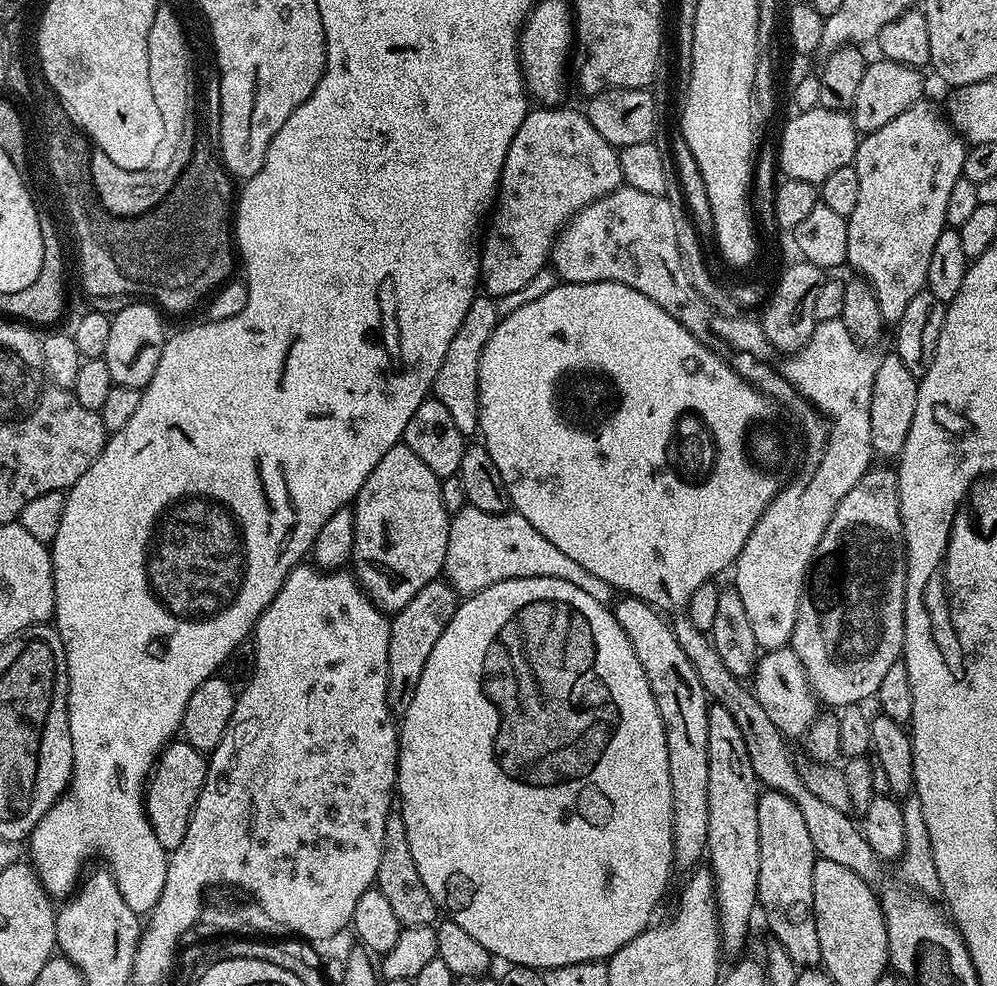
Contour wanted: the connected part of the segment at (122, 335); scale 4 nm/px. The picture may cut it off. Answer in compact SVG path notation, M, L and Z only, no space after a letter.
M132 302L129 308L115 313L110 322L110 334L106 341L106 350L102 359L110 369L110 378L118 386L144 389L154 378L154 370L158 370L158 358L162 358L162 350L166 339L164 320L161 309L152 302Z

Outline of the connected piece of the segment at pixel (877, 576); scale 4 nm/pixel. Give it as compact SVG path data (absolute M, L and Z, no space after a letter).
M873 466L868 469L868 473L838 502L838 510L834 510L834 518L830 518L830 526L822 534L822 542L818 542L816 551L817 559L813 563L809 574L808 583L805 587L802 598L798 602L798 618L794 622L794 634L790 641L790 646L794 654L802 662L802 666L808 675L808 681L812 691L816 694L816 699L821 705L835 710L842 706L851 704L863 705L864 700L871 701L876 695L878 685L882 682L882 677L886 675L886 670L894 666L900 659L904 650L904 611L906 610L906 574L908 573L908 551L904 549L904 527L900 517L900 499L898 498L898 478L895 467L879 468Z

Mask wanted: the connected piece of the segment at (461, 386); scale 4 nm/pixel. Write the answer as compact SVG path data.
M477 294L474 302L470 302L470 310L466 310L466 318L462 318L462 326L458 326L458 334L454 334L454 342L450 342L450 350L446 350L438 378L434 378L432 383L431 395L442 402L442 406L446 406L450 418L454 418L458 430L466 438L475 437L480 427L478 368L482 362L482 350L486 342L490 342L490 334L494 334L501 319L500 312L496 309L496 300L487 294Z

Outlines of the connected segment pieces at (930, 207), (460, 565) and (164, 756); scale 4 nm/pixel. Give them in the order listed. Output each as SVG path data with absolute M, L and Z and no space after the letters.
M921 102L910 106L898 118L886 122L882 130L874 130L867 133L856 145L856 158L854 167L858 170L858 202L854 206L854 214L846 217L848 221L848 259L852 264L853 273L859 274L866 283L872 287L874 298L877 299L878 308L885 321L898 322L902 314L906 314L906 306L910 306L910 298L914 294L925 291L928 283L928 271L930 270L930 254L934 254L934 246L938 243L938 234L942 234L946 227L946 201L950 199L950 193L954 190L954 182L958 182L964 175L964 159L968 153L969 145L963 136L948 123L943 115L936 113L936 108L927 102Z
M466 507L461 512L455 513L448 522L448 541L446 542L446 558L444 559L443 575L454 591L461 597L473 596L476 592L486 590L498 582L506 582L514 578L562 578L562 582L570 582L570 586L578 586L578 590L586 590L594 602L602 602L611 605L614 600L614 589L598 574L590 574L578 562L574 562L567 554L562 554L554 542L546 539L546 534L538 534L526 518L515 510L503 512L501 516L486 514L486 510L478 510L474 507Z
M183 738L169 743L156 757L152 775L148 777L146 785L144 809L148 812L148 821L154 830L154 838L162 842L165 852L169 854L175 852L178 846L182 846L182 838L186 838L186 826L198 802L198 794L204 785L207 769L208 760L205 753L190 746Z

